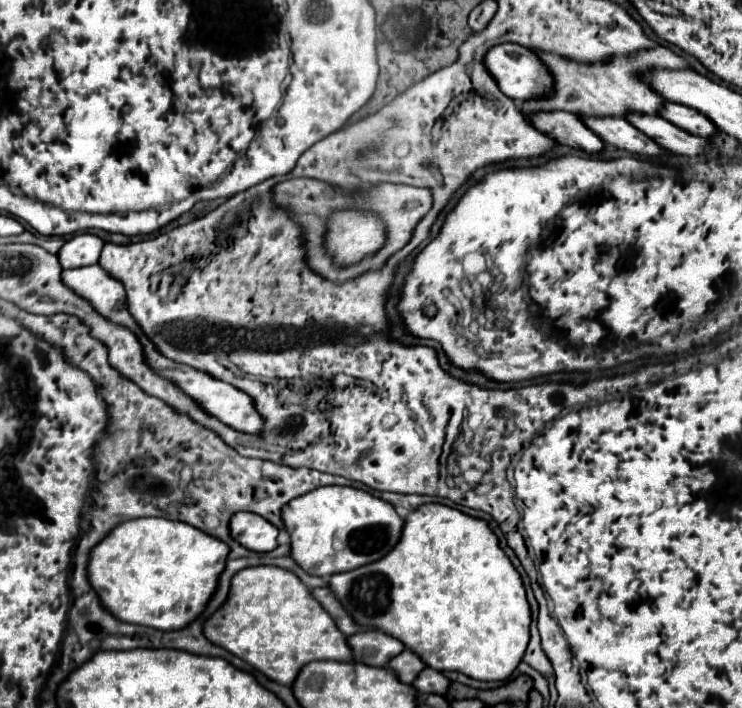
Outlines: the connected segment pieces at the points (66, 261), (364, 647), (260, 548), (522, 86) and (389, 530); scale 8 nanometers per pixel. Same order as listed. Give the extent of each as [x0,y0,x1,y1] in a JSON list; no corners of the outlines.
[[58,233,104,269],[348,629,406,667],[230,513,278,553],[486,43,554,103],[284,485,404,575]]

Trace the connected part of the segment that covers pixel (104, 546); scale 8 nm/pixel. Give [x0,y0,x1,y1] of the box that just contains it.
[90,517,230,631]

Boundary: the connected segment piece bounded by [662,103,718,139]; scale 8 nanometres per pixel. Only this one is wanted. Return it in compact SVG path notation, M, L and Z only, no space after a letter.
M666 103L666 107L662 107L662 117L692 135L706 137L706 139L718 131L716 125L706 115L680 103Z

